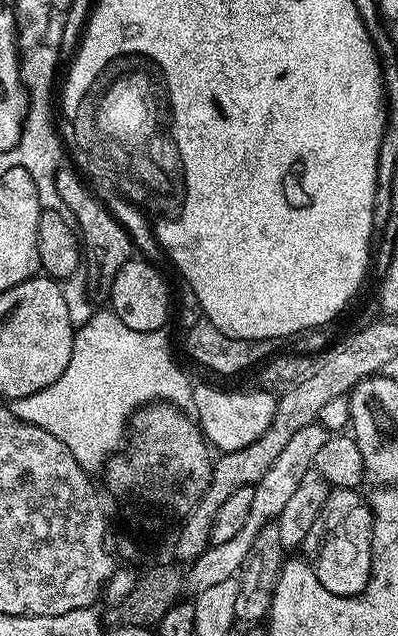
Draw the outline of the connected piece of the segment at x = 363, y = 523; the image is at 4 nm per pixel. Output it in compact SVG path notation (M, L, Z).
M331 489L324 508L320 508L320 516L316 516L300 547L324 589L341 598L362 594L372 572L374 513L370 511L369 501L360 495L358 490Z

